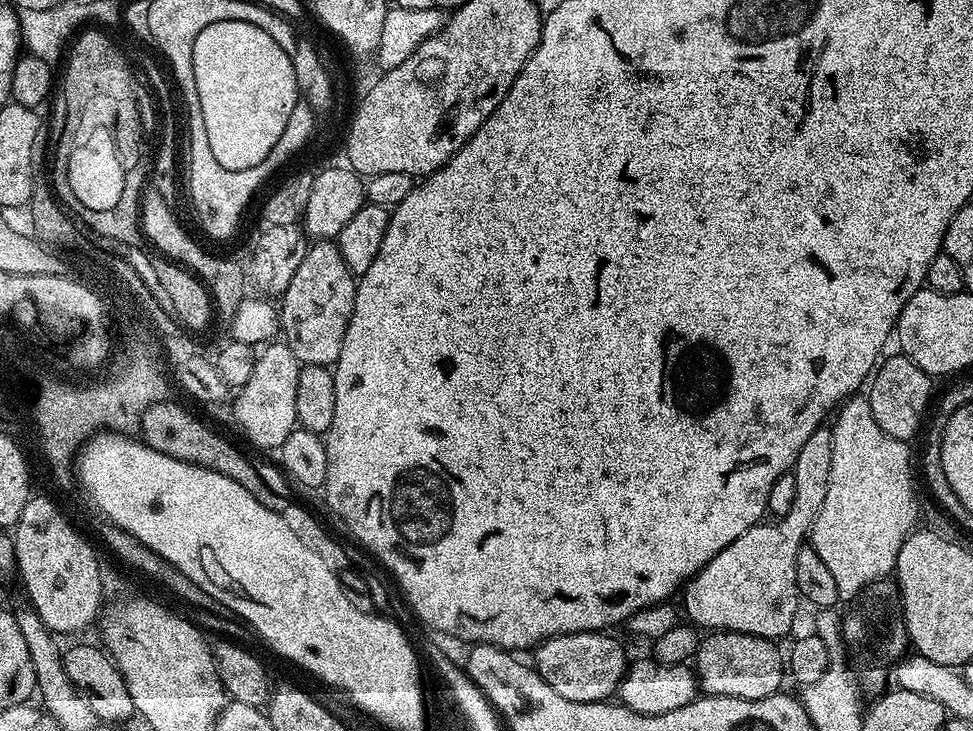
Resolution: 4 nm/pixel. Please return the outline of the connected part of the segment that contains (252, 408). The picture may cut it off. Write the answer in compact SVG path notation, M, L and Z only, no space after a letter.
M282 340L267 343L260 351L250 378L237 391L232 412L237 424L256 447L273 451L278 450L297 427L298 378L302 365Z

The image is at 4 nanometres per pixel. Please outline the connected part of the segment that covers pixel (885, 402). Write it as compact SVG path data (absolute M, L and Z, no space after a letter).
M895 355L888 361L885 359L875 369L874 375L867 385L866 395L870 402L870 411L874 413L878 426L882 426L882 430L886 430L886 434L890 434L890 438L912 442L916 431L920 428L920 423L924 420L924 411L927 410L928 399L932 396L934 380L908 356Z

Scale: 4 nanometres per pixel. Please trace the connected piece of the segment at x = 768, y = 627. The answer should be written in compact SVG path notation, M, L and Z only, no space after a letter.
M821 426L806 442L806 446L802 446L802 450L798 450L798 458L792 464L790 469L795 483L794 503L790 505L790 514L777 519L776 524L768 524L769 522L761 522L755 524L750 530L746 530L746 534L742 534L742 538L734 538L734 542L730 542L730 546L726 546L726 550L722 550L708 565L700 572L697 572L691 580L685 583L682 589L682 597L684 596L684 612L689 621L697 629L700 630L723 630L726 632L741 632L742 634L754 634L758 638L766 638L773 642L779 641L779 636L784 636L792 628L792 623L796 620L796 611L802 605L802 597L798 590L798 574L796 573L796 563L798 562L798 550L805 547L806 541L809 539L814 522L818 518L818 510L822 510L822 502L826 502L826 490L830 490L830 458L832 457L832 429L828 426Z

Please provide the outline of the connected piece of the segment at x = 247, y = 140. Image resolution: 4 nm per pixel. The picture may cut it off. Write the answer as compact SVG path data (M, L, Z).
M246 19L223 20L206 26L206 30L194 38L194 69L208 122L207 137L215 158L218 158L218 166L226 170L258 166L262 158L274 150L274 142L282 138L282 130L286 130L286 122L290 122L290 114L298 99L294 66L290 58L286 58L286 50L282 50L266 31L249 24Z

